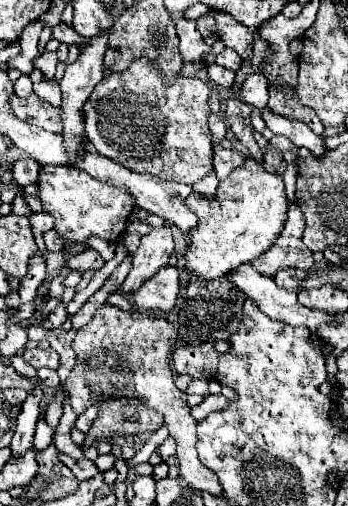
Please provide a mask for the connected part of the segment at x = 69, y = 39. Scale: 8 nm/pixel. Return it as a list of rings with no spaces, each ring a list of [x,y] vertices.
[[[64,21],[62,23],[58,23],[56,27],[52,27],[52,37],[54,39],[58,39],[60,43],[66,43],[66,45],[72,45],[72,43],[76,43],[76,45],[86,45],[88,43],[88,39],[86,37],[82,37],[82,35],[78,35],[76,31],[74,31],[74,27],[68,27]]]

